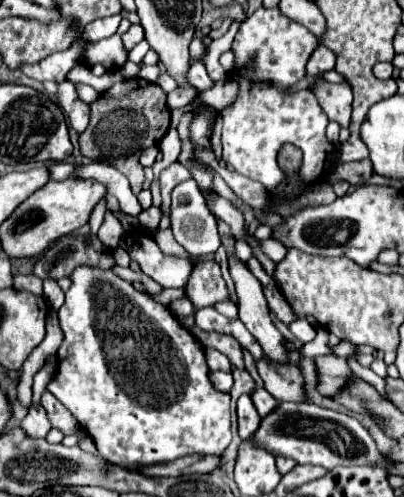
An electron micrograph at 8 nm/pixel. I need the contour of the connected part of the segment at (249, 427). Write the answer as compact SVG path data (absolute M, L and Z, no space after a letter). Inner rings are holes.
M243 394L237 400L237 424L239 424L239 436L241 440L249 440L255 430L259 428L261 416L255 412L255 406L247 394Z

